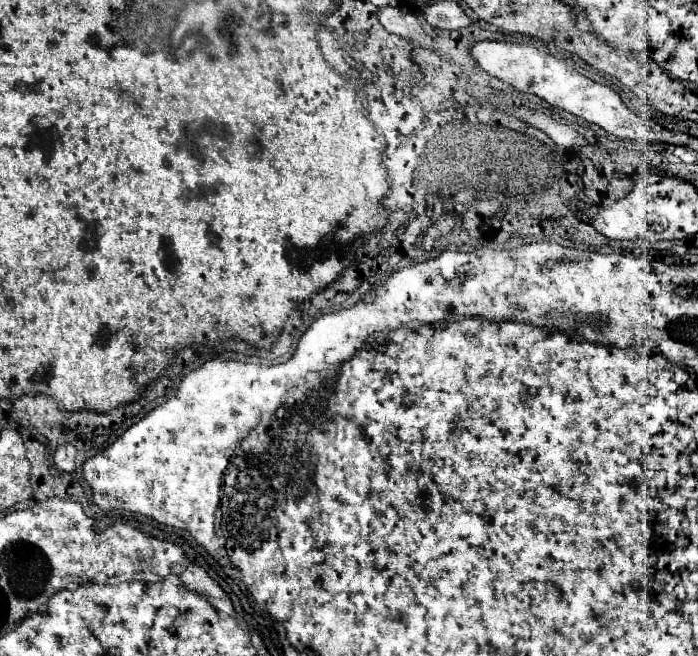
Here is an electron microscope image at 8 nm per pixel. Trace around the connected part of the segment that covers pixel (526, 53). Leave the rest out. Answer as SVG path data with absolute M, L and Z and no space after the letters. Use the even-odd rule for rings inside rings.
M481 40L471 46L471 56L473 60L491 76L511 84L519 92L531 92L543 98L547 104L567 110L587 122L593 122L601 126L605 132L623 138L625 140L625 128L629 128L629 122L625 124L625 104L619 100L619 94L611 90L609 86L597 84L577 70L573 70L569 64L563 60L537 50L527 44L511 44L511 42L495 42L495 40ZM621 128L621 134L619 134Z

